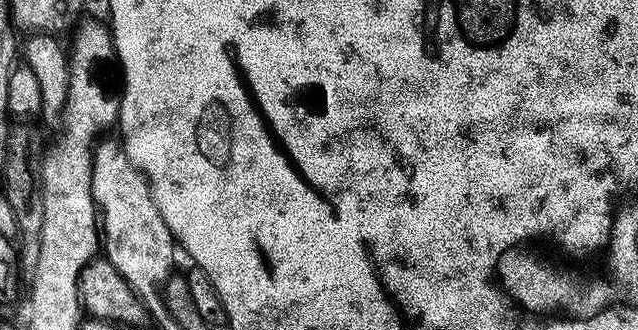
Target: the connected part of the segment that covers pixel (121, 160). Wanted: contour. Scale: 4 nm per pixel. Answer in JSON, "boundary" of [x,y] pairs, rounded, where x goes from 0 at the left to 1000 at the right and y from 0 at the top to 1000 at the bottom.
{"boundary":[[[163,433],[152,448],[147,476],[147,606],[157,642],[158,685],[163,691],[165,782],[171,785],[174,803],[191,830],[230,933],[241,936],[248,927],[252,933],[257,918],[254,897],[257,873],[274,830],[276,727],[273,709],[263,694],[263,682],[245,621],[229,533],[210,503],[204,473],[187,436],[183,445],[179,433]]]}

